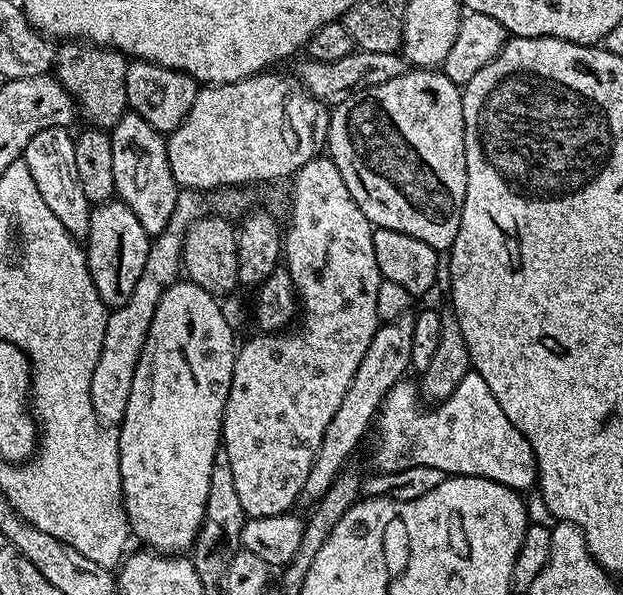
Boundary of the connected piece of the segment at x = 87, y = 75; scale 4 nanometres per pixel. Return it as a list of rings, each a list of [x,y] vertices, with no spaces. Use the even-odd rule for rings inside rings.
[[[62,44],[56,50],[56,77],[70,94],[73,94],[83,109],[88,108],[90,122],[95,127],[115,126],[122,114],[127,113],[126,68],[127,55],[108,45]]]

